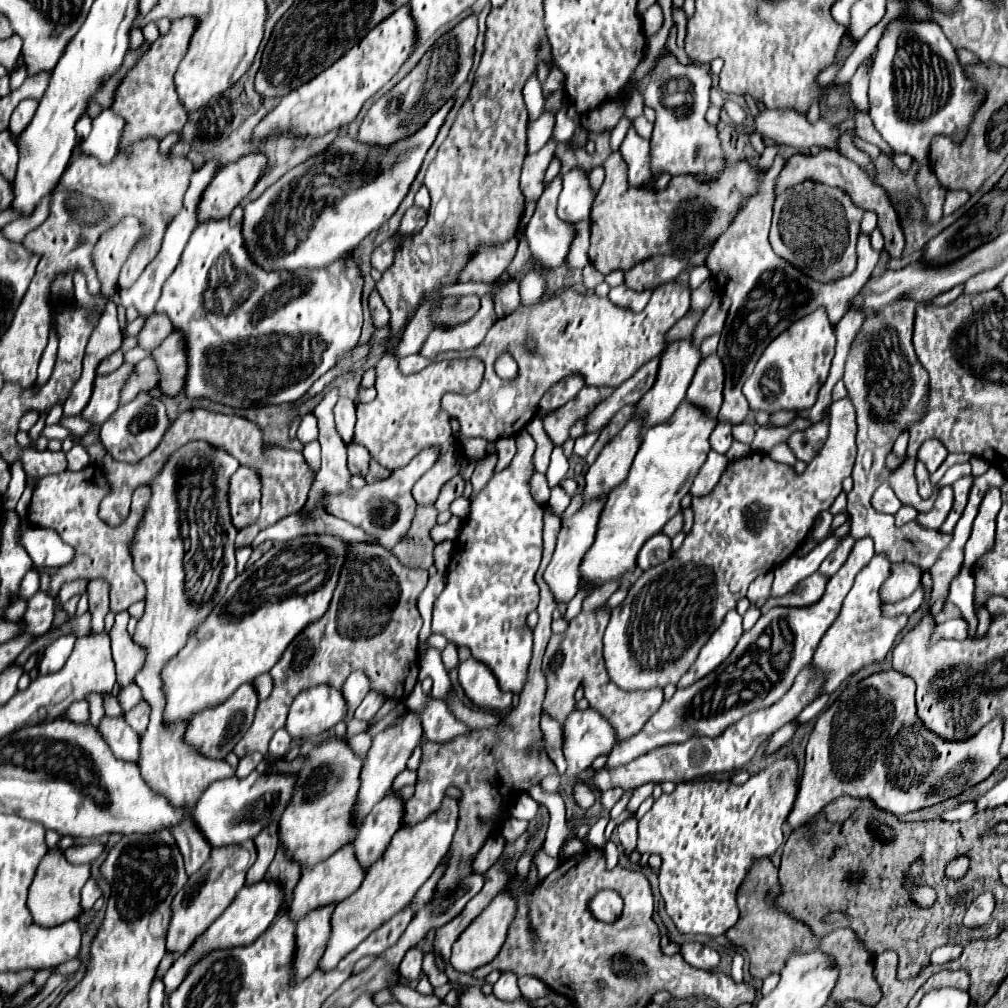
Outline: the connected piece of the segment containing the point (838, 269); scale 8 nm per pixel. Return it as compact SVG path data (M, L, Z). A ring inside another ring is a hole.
M805 180L775 198L769 242L777 256L783 256L803 274L831 282L855 270L855 242L861 218L863 210L851 202L849 194L821 182Z

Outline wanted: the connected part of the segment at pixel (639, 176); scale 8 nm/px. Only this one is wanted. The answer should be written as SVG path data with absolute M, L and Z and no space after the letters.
M633 126L629 128L619 152L627 162L627 180L631 188L641 186L651 178L649 176L649 140L641 138Z

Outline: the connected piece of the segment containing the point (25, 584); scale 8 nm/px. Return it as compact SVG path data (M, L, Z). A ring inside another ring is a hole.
M29 570L21 580L21 590L17 590L17 600L27 600L37 590L39 590L39 574L35 570Z

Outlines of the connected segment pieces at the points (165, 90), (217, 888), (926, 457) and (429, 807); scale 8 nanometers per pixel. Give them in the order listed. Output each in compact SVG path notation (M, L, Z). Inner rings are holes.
M181 18L181 20L171 22L169 34L159 36L159 40L155 44L151 44L151 48L145 52L145 56L137 62L137 66L125 76L125 80L117 88L113 110L127 120L121 148L129 146L135 140L147 138L147 136L155 136L157 140L161 140L171 132L183 130L183 126L187 122L187 110L179 102L173 76L177 72L179 62L187 54L193 32L195 32L193 18Z
M253 840L237 844L237 846L223 846L223 848L211 850L211 856L205 862L205 866L201 870L197 870L193 876L189 876L183 890L179 890L171 902L171 924L169 924L169 932L167 932L167 952L183 954L185 950L189 950L189 944L195 942L195 938L201 936L225 912L229 902L233 902L237 892L245 886L245 874L247 874L249 866L255 862L255 858L257 858L257 850L255 850ZM237 850L249 852L249 862L241 870L231 868L231 856Z
M935 438L933 440L927 440L925 444L921 444L919 454L917 454L917 458L927 466L927 470L931 474L941 466L941 462L945 460L945 456L947 456L945 446L941 442L937 442Z
M545 506L545 530L543 530L543 560L541 568L537 572L537 584L541 588L541 602L537 606L539 612L539 622L533 630L533 658L529 666L529 676L525 690L519 696L519 706L513 708L505 720L499 726L491 726L485 730L473 730L467 736L459 736L449 744L431 744L423 742L423 758L419 766L419 780L415 784L415 794L411 800L405 802L405 826L413 826L419 820L425 820L429 814L433 814L439 806L441 800L445 798L447 788L459 788L461 790L461 800L459 800L459 826L455 834L455 844L451 844L453 858L447 866L445 876L439 880L439 886L435 890L435 900L443 902L443 896L465 876L471 874L471 858L473 854L485 844L485 838L495 830L495 818L505 810L509 790L519 792L527 790L529 778L541 780L549 774L555 772L555 764L545 756L545 752L539 746L541 740L541 728L539 728L539 716L541 716L541 704L545 698L545 676L541 672L541 658L545 654L545 646L551 638L551 614L557 606L553 602L553 592L549 590L547 582L543 580L543 572L547 564L551 562L557 534L561 530L561 520L551 514L549 506Z

